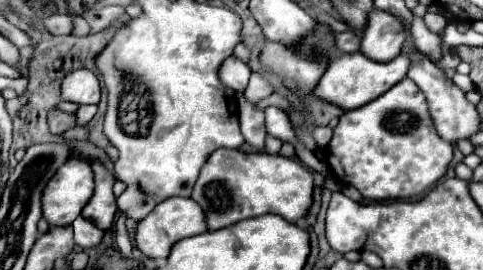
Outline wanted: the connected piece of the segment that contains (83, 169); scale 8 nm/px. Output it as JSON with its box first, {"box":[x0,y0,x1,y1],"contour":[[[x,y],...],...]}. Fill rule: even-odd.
{"box":[43,157,93,227],"contour":[[[69,157],[43,189],[43,217],[51,227],[67,227],[81,215],[81,209],[91,195],[93,171],[89,163],[85,159]]]}

